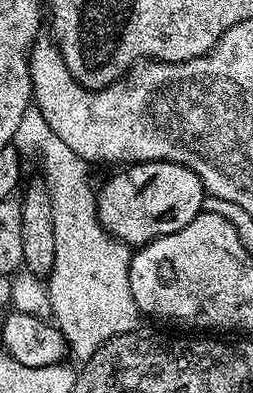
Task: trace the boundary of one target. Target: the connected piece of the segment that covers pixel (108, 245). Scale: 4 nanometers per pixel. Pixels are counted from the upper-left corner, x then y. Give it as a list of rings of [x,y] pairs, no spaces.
[[[32,107],[28,109],[27,116],[25,118],[26,129],[25,134],[27,133],[27,141],[32,145],[34,152],[38,154],[39,157],[47,153],[47,156],[41,159],[41,166],[43,166],[42,176],[45,178],[46,189],[50,193],[51,203],[52,203],[52,221],[59,221],[59,241],[63,241],[63,245],[59,245],[59,265],[52,265],[52,271],[55,273],[55,277],[52,277],[50,274],[45,278],[45,288],[47,294],[49,295],[49,303],[51,304],[51,317],[53,318],[54,324],[58,326],[60,332],[63,333],[63,337],[67,342],[70,352],[81,359],[88,359],[101,347],[107,340],[112,336],[118,333],[129,332],[132,329],[136,328],[140,324],[141,314],[139,308],[135,306],[135,300],[131,294],[131,288],[129,287],[129,271],[128,267],[131,266],[131,258],[133,256],[132,250],[128,248],[126,244],[118,236],[112,237],[112,234],[108,232],[107,229],[99,233],[99,229],[104,226],[104,222],[101,220],[101,214],[97,208],[97,193],[93,188],[91,190],[91,185],[87,182],[87,175],[89,175],[89,165],[79,165],[78,157],[71,157],[71,153],[63,153],[63,149],[59,149],[59,145],[64,145],[67,142],[66,139],[59,133],[58,129],[54,129],[50,123],[45,120],[43,114],[39,112],[38,108]]]

